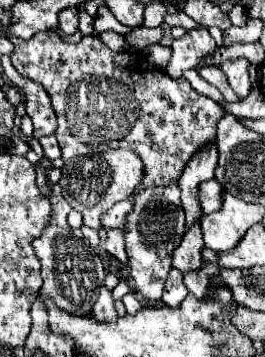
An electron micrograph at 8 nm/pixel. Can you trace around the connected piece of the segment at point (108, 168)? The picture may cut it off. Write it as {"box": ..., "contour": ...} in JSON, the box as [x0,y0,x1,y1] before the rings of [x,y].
{"box":[59,149,143,229],"contour":[[[115,149],[95,155],[83,155],[79,159],[71,159],[61,167],[59,187],[69,205],[83,215],[83,225],[101,229],[101,215],[111,209],[117,201],[127,199],[133,189],[139,185],[143,177],[141,159],[129,149]]]}

